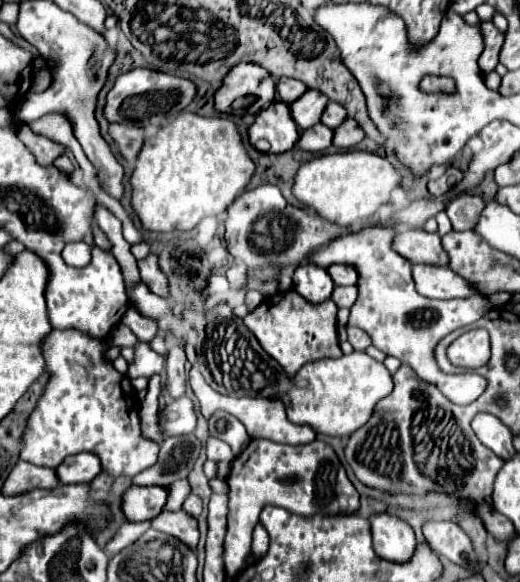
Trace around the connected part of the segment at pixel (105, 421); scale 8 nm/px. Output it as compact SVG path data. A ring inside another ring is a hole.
M68 328L68 330L52 330L40 342L44 356L44 370L48 374L48 382L44 392L34 408L34 412L26 420L24 436L20 438L20 460L26 460L34 466L56 468L66 456L78 452L92 452L100 458L102 472L108 472L112 478L118 476L134 476L144 468L152 466L158 456L158 444L150 438L142 436L140 430L140 402L136 390L130 384L130 378L120 374L110 362L104 362L104 340L92 338L86 332Z

